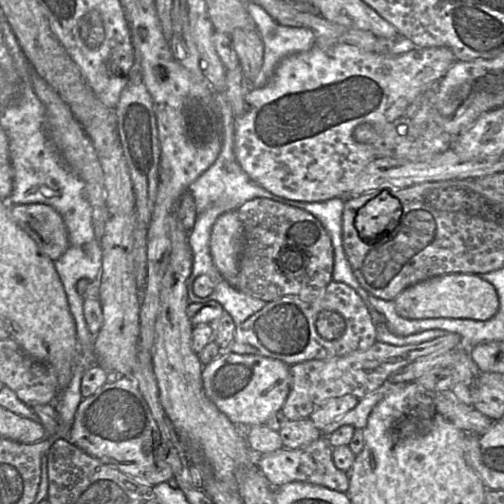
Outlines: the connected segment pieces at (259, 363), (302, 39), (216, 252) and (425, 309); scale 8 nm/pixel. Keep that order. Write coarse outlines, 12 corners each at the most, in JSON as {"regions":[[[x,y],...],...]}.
{"regions":[[[222,351],[206,396],[240,428],[265,424],[292,386],[290,366]],[[257,3],[246,6],[263,44],[250,85],[271,82],[283,59],[312,49],[309,28],[278,23]],[[238,212],[221,215],[211,233],[218,272],[232,286],[243,228]],[[448,274],[396,297],[406,319],[486,321],[499,298],[480,276]]]}

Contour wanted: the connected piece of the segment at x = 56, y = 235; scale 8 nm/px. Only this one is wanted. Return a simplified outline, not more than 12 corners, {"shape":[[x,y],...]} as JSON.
{"shape":[[40,203],[9,215],[52,261],[69,247],[61,215]]}

